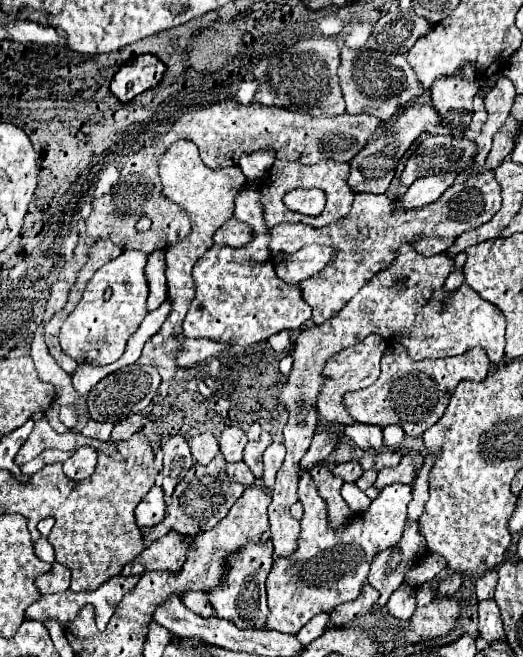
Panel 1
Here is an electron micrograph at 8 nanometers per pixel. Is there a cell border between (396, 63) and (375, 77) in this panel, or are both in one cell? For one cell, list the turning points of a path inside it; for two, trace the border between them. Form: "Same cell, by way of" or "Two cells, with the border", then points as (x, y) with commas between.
Same cell, by way of (394, 61)

